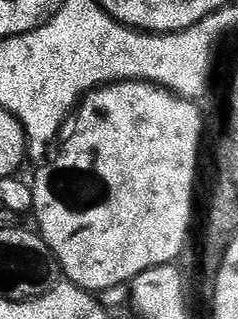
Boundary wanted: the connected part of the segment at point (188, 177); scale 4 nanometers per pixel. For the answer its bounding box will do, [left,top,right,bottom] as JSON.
[31,80,203,294]

